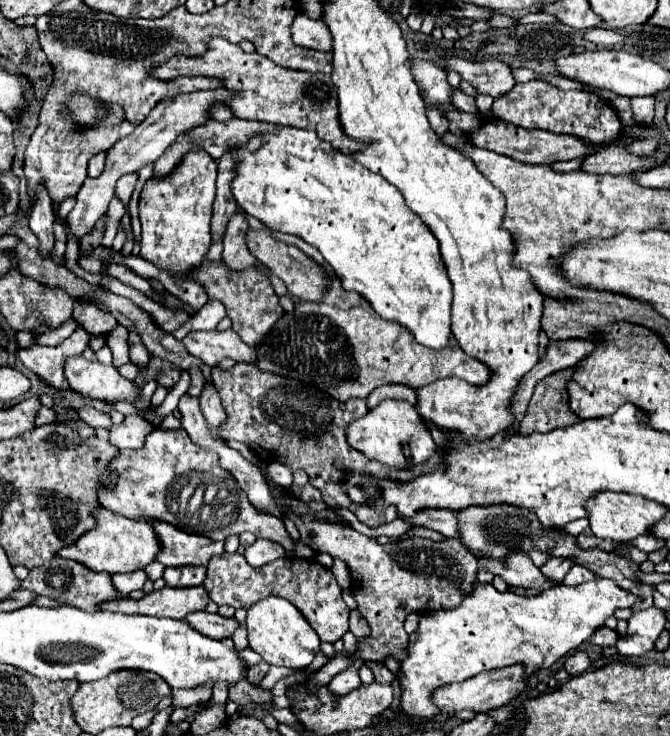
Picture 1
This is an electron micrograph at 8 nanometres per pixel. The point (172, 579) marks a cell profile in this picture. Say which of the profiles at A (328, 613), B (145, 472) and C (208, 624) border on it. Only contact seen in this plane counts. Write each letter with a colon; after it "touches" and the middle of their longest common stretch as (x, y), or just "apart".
A: touches (205, 575)
B: apart
C: apart

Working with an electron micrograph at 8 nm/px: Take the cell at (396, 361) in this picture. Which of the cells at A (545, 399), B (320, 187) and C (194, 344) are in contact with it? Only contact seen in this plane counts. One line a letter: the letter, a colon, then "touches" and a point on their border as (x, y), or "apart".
A: apart
B: touches (389, 319)
C: touches (255, 354)

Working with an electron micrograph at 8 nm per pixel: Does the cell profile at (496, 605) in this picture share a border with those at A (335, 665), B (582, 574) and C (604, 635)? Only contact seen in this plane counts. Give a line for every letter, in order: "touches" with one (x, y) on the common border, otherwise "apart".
A: touches (456, 606)
B: touches (578, 584)
C: touches (596, 629)

